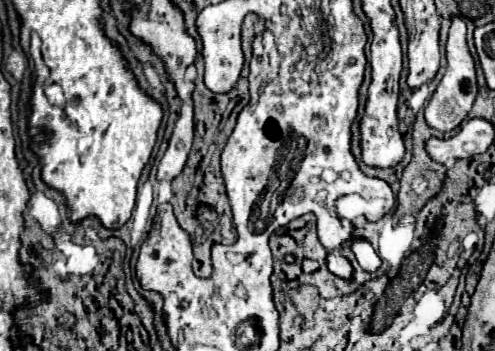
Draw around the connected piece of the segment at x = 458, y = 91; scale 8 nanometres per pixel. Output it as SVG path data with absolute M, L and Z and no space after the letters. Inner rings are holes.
M454 18L454 22L452 22L448 46L446 46L446 58L448 58L448 66L446 66L444 78L440 80L436 92L432 94L432 100L427 103L423 110L427 124L434 129L442 130L442 132L450 132L456 126L460 126L460 122L472 110L476 90L478 90L476 64L474 64L474 58L468 50L468 44L466 44L466 24L462 18Z

